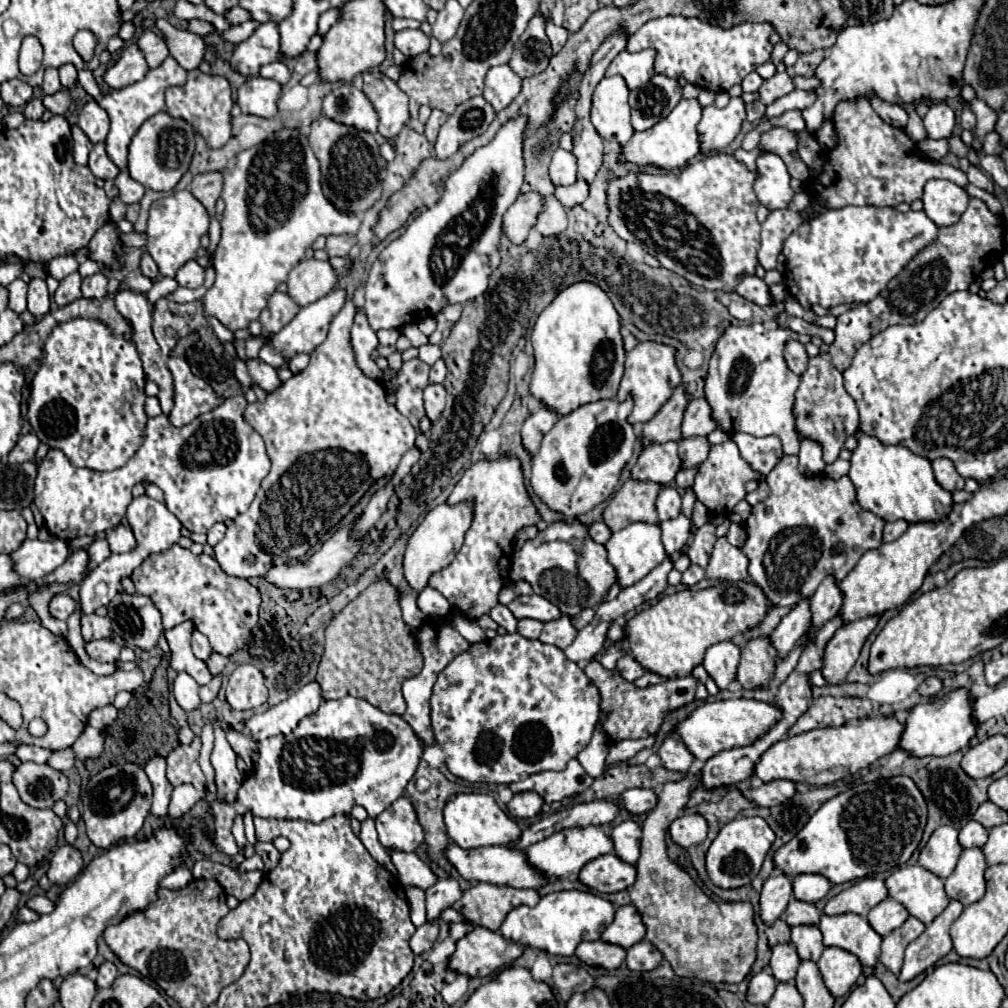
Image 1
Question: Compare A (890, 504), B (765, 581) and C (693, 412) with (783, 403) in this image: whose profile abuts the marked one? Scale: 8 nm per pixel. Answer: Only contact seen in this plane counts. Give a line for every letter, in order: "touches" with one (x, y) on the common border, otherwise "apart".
A: apart
B: touches (790, 454)
C: touches (712, 410)

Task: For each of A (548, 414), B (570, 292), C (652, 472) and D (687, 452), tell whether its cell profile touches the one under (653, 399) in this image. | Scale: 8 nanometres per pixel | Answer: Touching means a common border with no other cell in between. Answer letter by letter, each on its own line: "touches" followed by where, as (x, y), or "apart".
A: apart
B: touches (622, 375)
C: apart
D: apart

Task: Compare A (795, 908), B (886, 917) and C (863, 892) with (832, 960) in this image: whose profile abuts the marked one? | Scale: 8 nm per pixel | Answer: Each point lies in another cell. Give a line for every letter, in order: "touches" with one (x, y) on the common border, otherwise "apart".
A: apart
B: apart
C: apart

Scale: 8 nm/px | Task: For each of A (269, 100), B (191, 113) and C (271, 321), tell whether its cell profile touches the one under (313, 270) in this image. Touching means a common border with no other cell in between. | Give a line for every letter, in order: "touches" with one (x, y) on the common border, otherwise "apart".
A: apart
B: apart
C: touches (292, 299)

